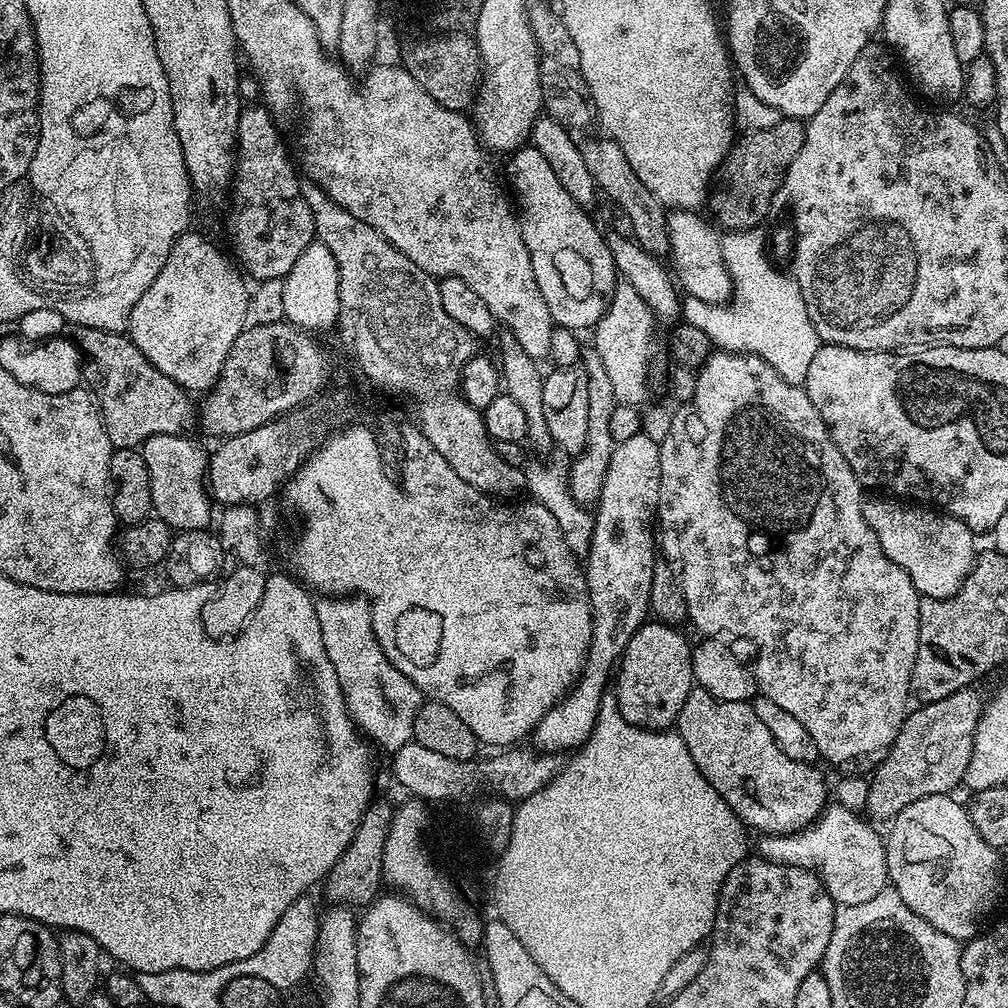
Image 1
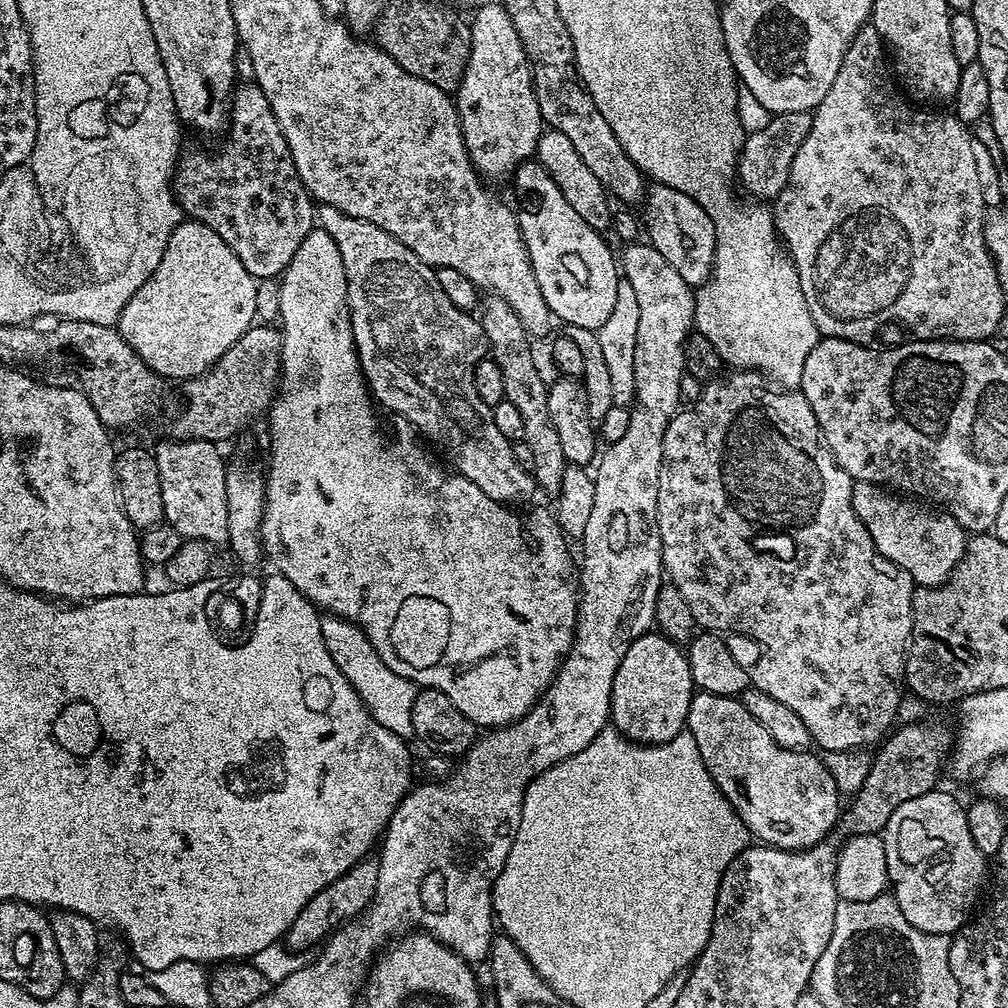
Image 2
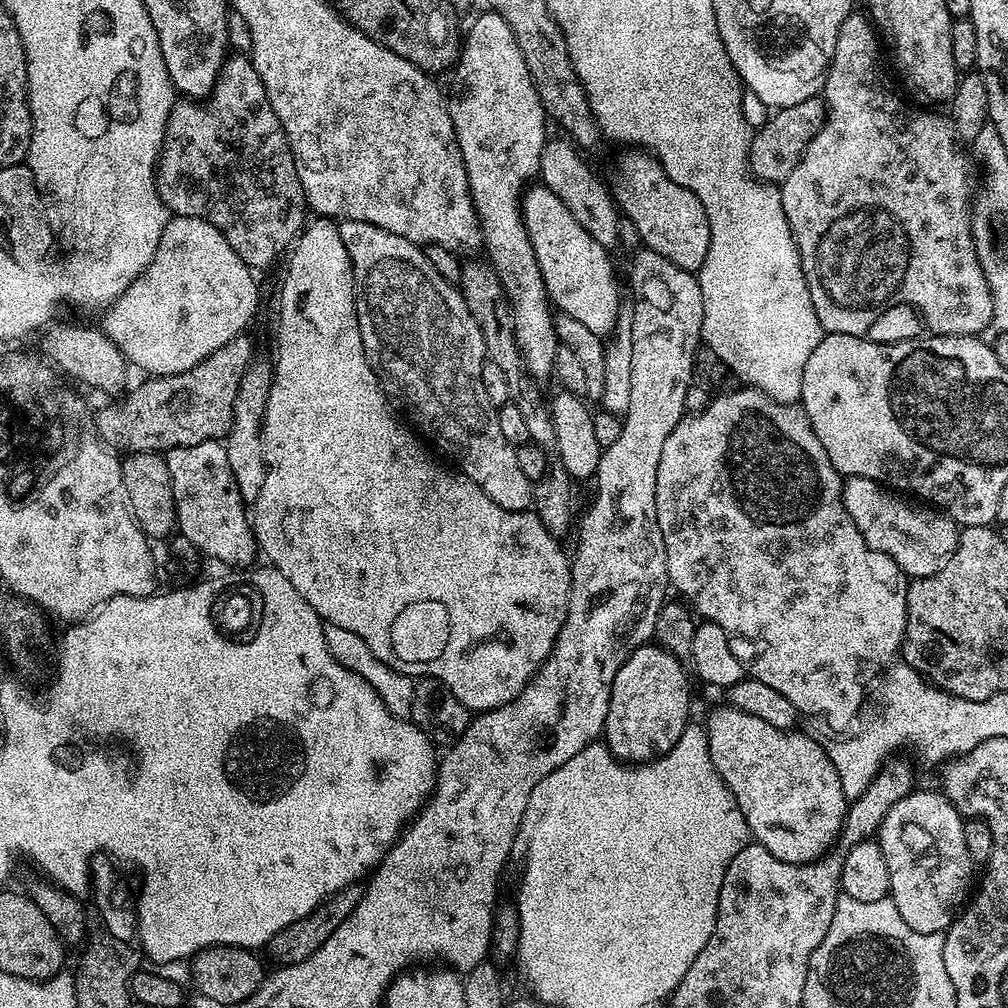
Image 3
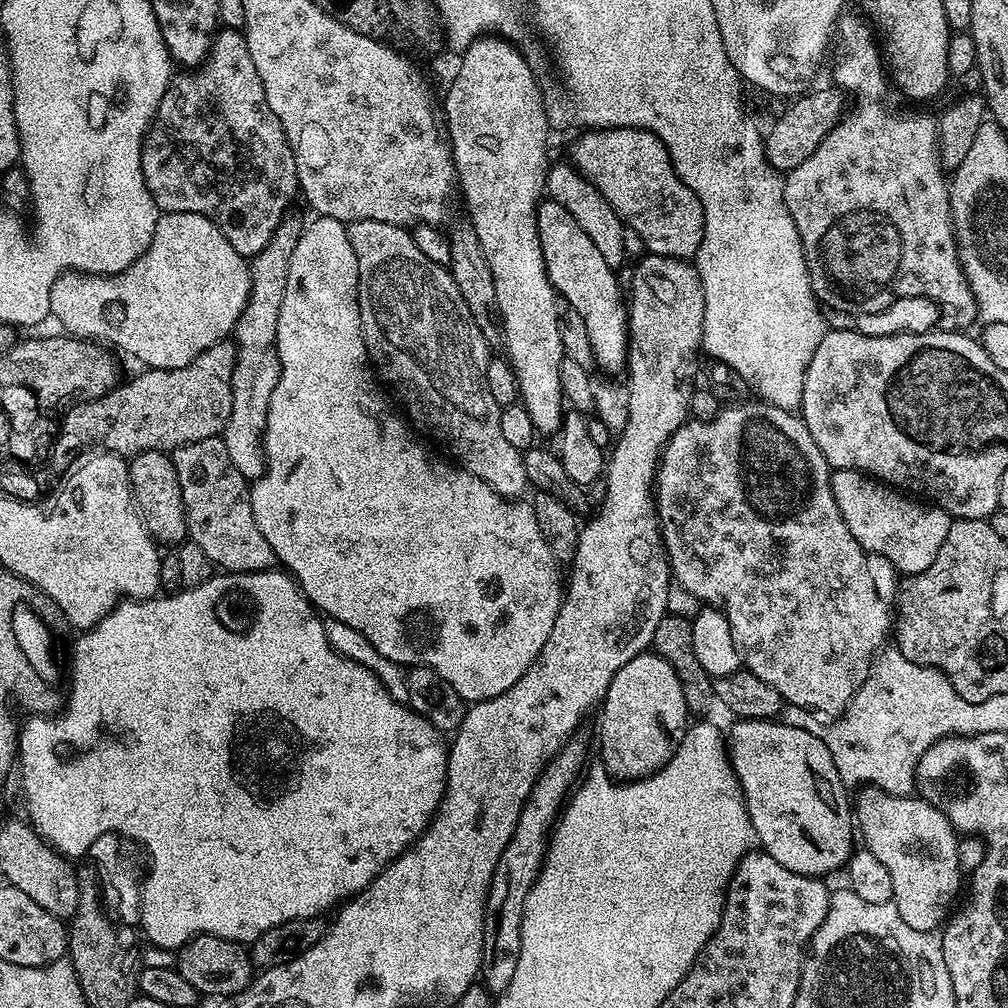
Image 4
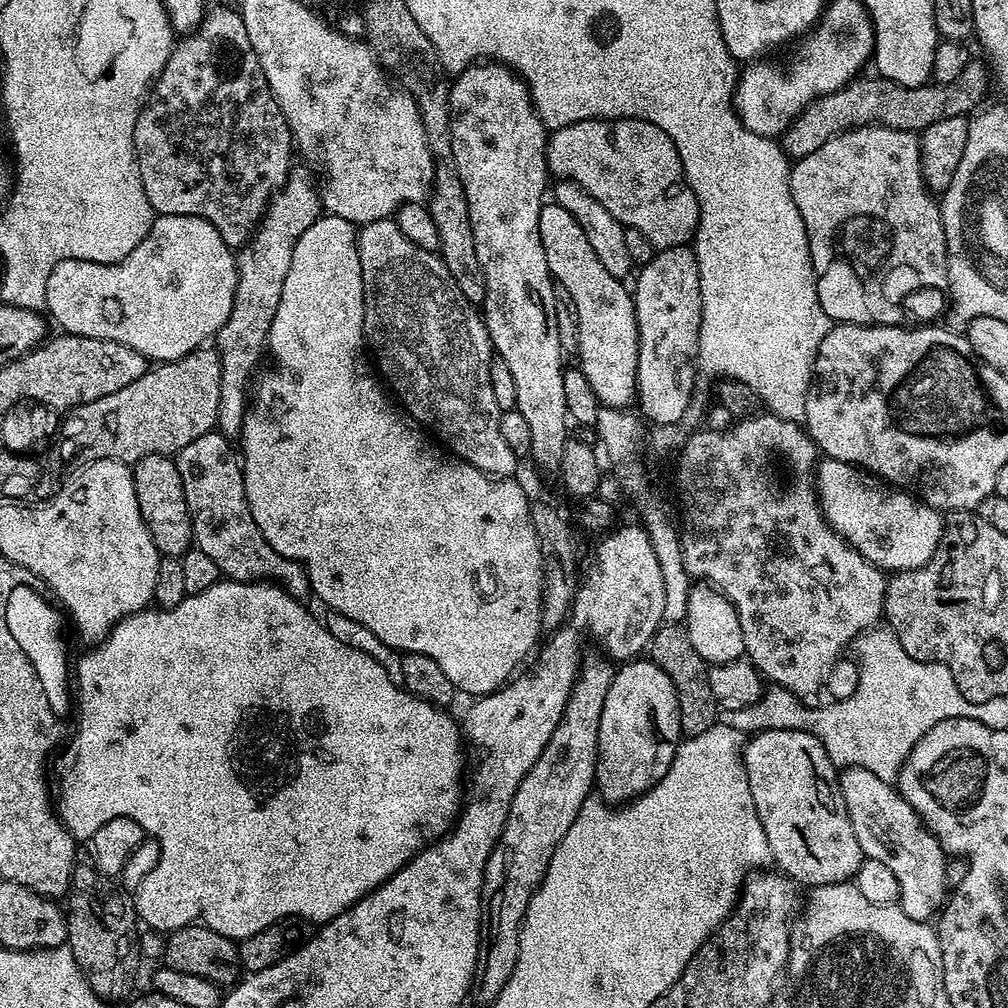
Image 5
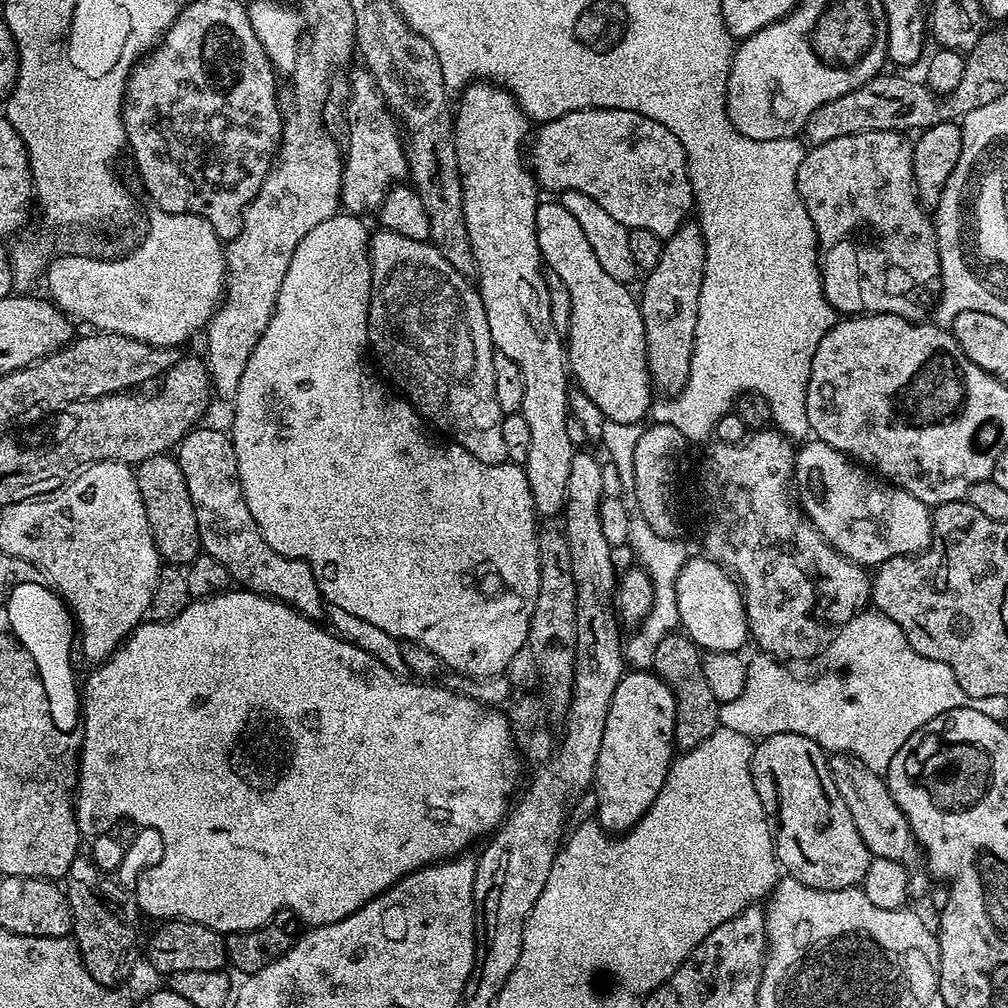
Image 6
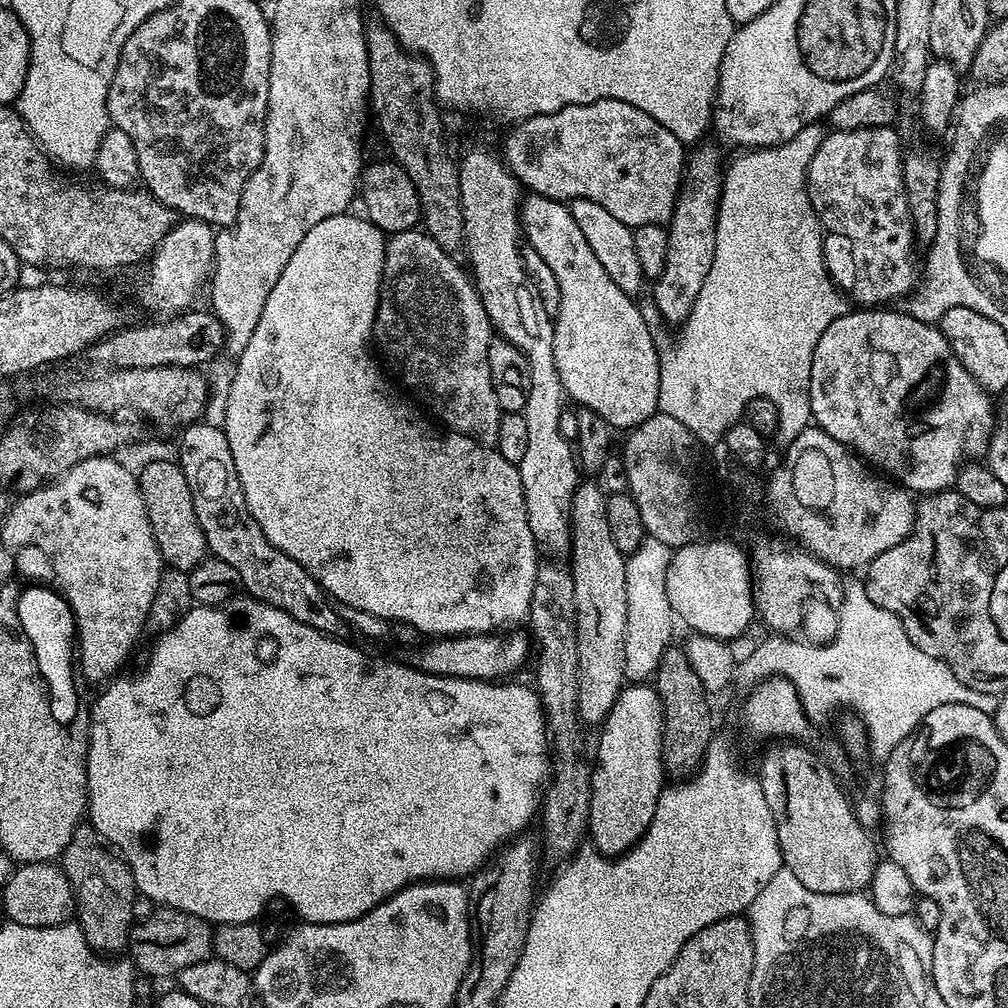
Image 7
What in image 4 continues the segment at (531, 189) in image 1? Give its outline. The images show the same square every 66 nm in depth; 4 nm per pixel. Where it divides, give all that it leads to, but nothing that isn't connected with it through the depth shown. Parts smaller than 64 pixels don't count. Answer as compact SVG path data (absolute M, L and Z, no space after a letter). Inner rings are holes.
M545 199L536 205L536 226L542 242L542 254L546 262L546 274L559 299L572 308L586 322L590 333L590 346L594 348L596 368L604 372L616 372L628 362L628 309L626 296L620 293L617 273L606 266L602 254L590 242L582 226L570 218L570 210L558 206L558 202Z

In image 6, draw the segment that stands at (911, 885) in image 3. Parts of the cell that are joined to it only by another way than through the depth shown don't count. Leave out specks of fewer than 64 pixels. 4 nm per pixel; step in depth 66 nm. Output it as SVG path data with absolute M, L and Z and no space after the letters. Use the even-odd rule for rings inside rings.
M847 752L829 755L828 765L834 778L834 786L838 786L838 794L842 794L842 802L846 802L846 810L850 810L850 818L854 818L854 826L858 826L858 834L862 834L862 842L866 842L873 857L890 858L899 864L909 862L915 856L917 859L916 839L912 836L908 819L904 817L902 810L898 810L898 802L894 802L885 777L870 770L870 766Z

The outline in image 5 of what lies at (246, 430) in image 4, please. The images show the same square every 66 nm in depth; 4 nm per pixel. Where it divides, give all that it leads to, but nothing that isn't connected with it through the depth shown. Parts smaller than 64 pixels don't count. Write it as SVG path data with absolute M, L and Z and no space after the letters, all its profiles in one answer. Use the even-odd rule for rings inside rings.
M293 175L283 188L273 196L268 209L264 212L259 225L252 234L251 240L239 249L236 258L236 272L240 275L236 283L234 306L230 310L230 318L220 328L214 337L215 347L220 354L222 362L222 398L220 399L220 418L218 430L223 436L229 438L239 437L244 425L244 415L250 407L250 389L253 387L252 375L260 364L260 359L266 356L266 345L270 326L274 322L274 314L278 314L278 302L282 302L282 286L286 286L286 274L290 274L290 258L294 258L294 246L314 221L320 219L322 205L320 203L320 190L308 176Z

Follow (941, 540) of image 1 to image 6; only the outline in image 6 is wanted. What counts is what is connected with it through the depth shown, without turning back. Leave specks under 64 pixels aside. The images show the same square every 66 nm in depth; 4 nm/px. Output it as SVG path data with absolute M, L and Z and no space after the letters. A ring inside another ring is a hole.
M812 438L796 448L792 479L801 512L827 544L856 564L878 566L890 558L914 556L932 541L929 505L842 455L834 446L826 446L826 442Z

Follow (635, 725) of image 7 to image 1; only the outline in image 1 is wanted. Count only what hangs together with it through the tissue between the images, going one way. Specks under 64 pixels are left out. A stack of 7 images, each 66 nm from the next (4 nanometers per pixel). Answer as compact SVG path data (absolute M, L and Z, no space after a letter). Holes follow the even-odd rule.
M645 622L625 646L614 676L614 691L626 722L653 730L668 730L675 725L682 702L686 702L694 687L693 645L688 644L680 631L679 627L671 624Z

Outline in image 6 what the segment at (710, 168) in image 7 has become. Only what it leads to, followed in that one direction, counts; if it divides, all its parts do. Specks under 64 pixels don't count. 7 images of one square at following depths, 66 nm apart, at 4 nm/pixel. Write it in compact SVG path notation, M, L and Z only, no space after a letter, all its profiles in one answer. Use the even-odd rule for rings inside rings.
M685 222L674 235L664 240L658 266L643 277L644 289L638 292L638 303L648 347L648 374L659 391L661 388L664 392L679 394L688 382L705 258L704 235L700 233L699 223Z

